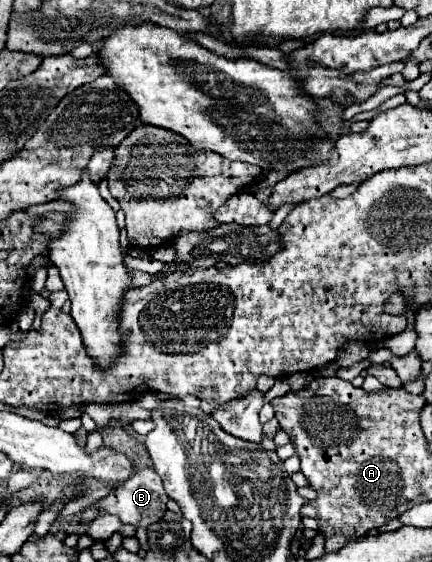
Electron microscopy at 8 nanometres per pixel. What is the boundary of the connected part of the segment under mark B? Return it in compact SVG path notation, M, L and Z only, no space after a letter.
M147 466L139 472L135 472L129 480L125 480L123 484L115 486L107 496L99 498L97 502L93 502L91 506L99 510L99 514L113 514L117 516L123 524L131 524L131 526L137 526L137 528L147 528L149 524L161 520L167 512L167 502L169 502L169 496L165 494L163 490L163 480L161 476L157 476L157 472Z

